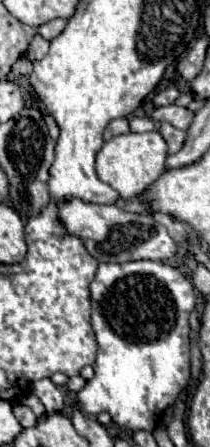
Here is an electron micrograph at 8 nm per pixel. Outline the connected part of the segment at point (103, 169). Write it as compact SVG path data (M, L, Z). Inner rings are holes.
M143 132L143 134L121 134L113 136L103 144L103 148L97 152L95 158L95 170L97 176L113 186L121 198L129 200L137 194L141 194L145 188L149 188L161 174L163 174L163 162L167 158L167 144L161 138L159 132Z

